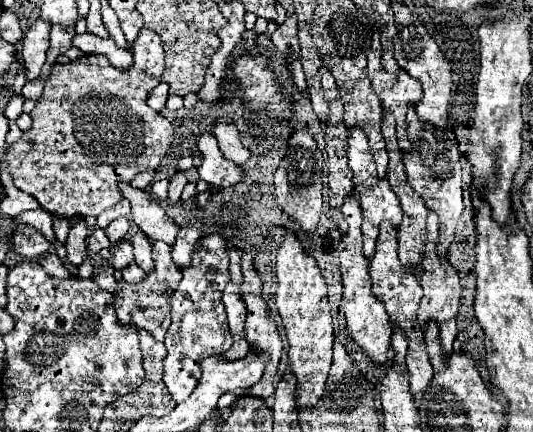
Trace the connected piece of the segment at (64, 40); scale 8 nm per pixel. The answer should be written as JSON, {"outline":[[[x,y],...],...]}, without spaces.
{"outline":[[[51,27],[51,49],[47,53],[47,63],[43,65],[43,71],[39,77],[49,77],[49,69],[55,63],[57,55],[67,55],[69,59],[77,59],[79,55],[83,55],[79,49],[75,49],[71,45],[71,39],[75,37],[75,29],[71,29],[71,33],[67,33],[67,29],[59,29],[59,27]]]}

